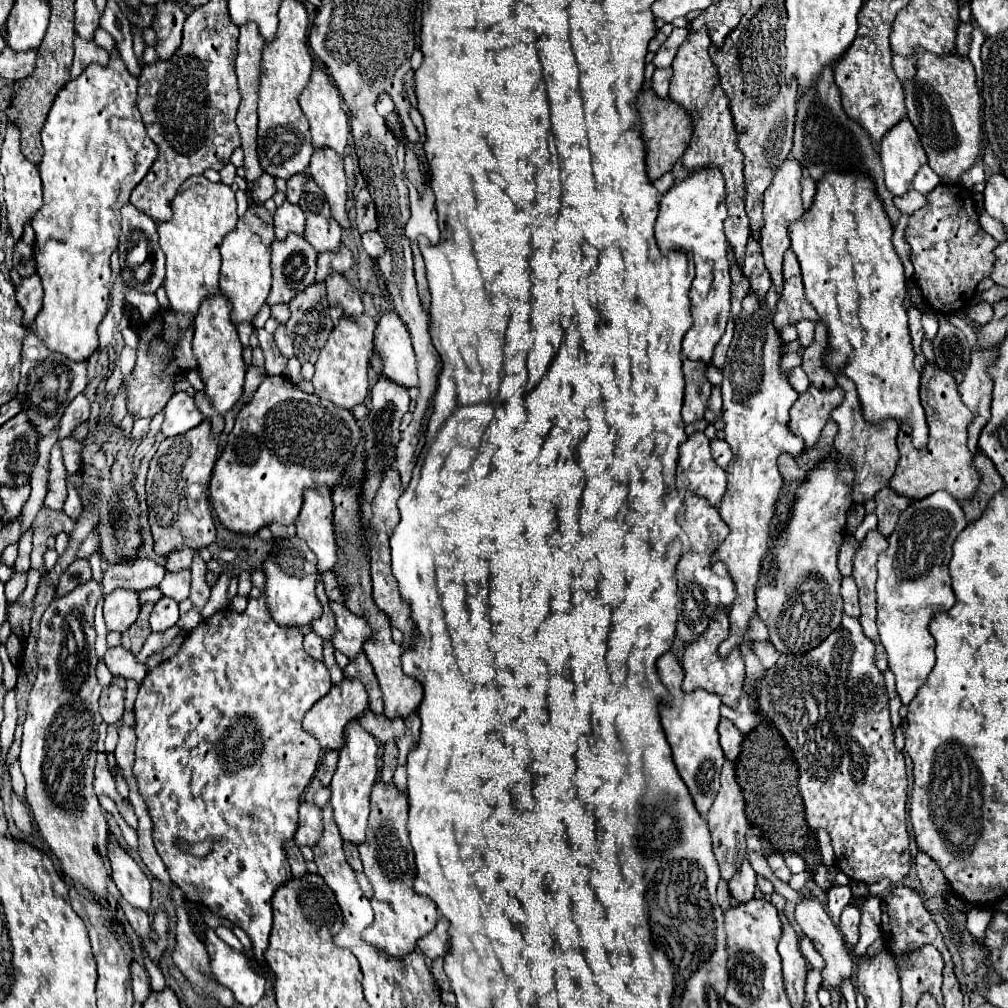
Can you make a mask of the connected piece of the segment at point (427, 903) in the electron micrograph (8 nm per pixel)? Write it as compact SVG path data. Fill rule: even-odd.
M377 780L371 790L371 814L367 824L367 838L359 844L363 872L373 886L371 906L375 920L363 932L363 940L385 950L391 956L403 956L411 952L419 938L423 938L437 924L437 906L431 898L421 896L413 890L415 860L407 832L407 794L401 792L393 782L385 784Z

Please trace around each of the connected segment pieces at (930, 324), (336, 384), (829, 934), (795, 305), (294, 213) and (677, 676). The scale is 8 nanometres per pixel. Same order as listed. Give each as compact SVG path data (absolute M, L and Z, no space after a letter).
M923 312L921 322L923 322L923 330L925 330L927 338L933 340L933 338L937 336L937 330L939 330L939 320L937 320L937 316L931 314L931 312Z
M367 314L355 318L341 316L339 324L331 330L327 344L321 348L319 358L315 362L315 376L311 382L319 398L331 400L339 408L347 410L365 402L369 392L367 370L373 354L373 332L375 332L375 320L371 316Z
M807 896L795 908L795 920L801 926L803 934L811 938L817 952L825 958L823 970L823 988L835 988L843 978L849 978L853 972L853 962L847 948L843 946L841 930L833 926L825 914L821 902L815 896Z
M791 250L785 252L783 276L785 276L785 284L783 284L783 292L779 294L779 302L777 302L777 310L773 318L775 328L781 330L787 324L795 324L799 320L819 322L819 314L815 312L815 308L805 296L803 282L801 282L801 268L799 268L795 252Z
M283 202L283 206L277 208L275 212L275 234L277 240L285 240L289 234L303 236L305 230L305 214L299 206Z
M671 650L657 658L657 674L671 696L669 704L659 708L659 714L661 714L661 724L663 724L667 742L673 750L675 766L681 774L683 782L687 784L697 810L701 814L705 814L719 792L719 786L721 786L719 776L721 776L721 766L725 762L725 756L723 756L723 750L719 744L719 734L717 734L717 724L721 720L721 716L719 716L721 698L707 690L683 692L681 690L683 668Z

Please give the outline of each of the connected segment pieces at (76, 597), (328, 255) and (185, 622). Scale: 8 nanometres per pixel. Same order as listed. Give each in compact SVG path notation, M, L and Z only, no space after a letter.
M139 558L135 564L112 564L103 571L101 585L94 579L77 586L73 592L59 596L51 602L45 610L39 626L37 638L37 680L31 688L27 700L27 718L23 724L23 740L21 740L21 770L27 782L27 804L31 806L33 818L39 824L41 838L49 844L55 856L61 860L63 872L81 884L89 892L97 896L107 894L107 878L111 876L111 868L107 862L107 820L101 812L99 800L93 792L93 768L95 768L95 754L97 754L97 732L101 724L99 716L99 694L101 686L95 676L97 654L95 654L95 628L93 628L93 612L97 598L104 597L117 588L130 589L141 592L145 588L157 586L165 576L161 564Z
M341 244L337 252L325 252L325 254L317 254L317 280L325 280L331 272L345 272L353 266L353 254L351 250Z
M191 608L187 613L181 615L177 625L186 631L190 631L202 621L201 613L195 608Z

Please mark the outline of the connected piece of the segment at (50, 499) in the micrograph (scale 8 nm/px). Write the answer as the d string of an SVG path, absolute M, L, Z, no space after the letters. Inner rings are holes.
M59 442L51 448L51 476L49 476L49 492L45 498L45 506L51 510L63 510L67 500L67 472L63 466L61 446Z

